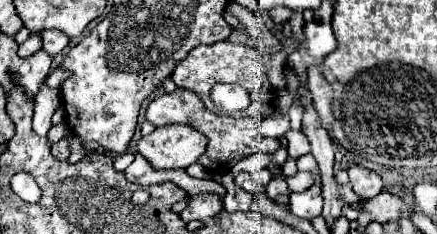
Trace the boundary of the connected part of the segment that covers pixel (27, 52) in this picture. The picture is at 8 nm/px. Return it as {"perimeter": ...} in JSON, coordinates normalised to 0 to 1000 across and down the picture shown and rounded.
{"perimeter":[[[69,141],[69,158],[46,192],[46,244],[69,244],[69,235],[78,235],[78,226],[92,218],[92,209],[96,209],[96,167],[92,167],[92,150]]]}

